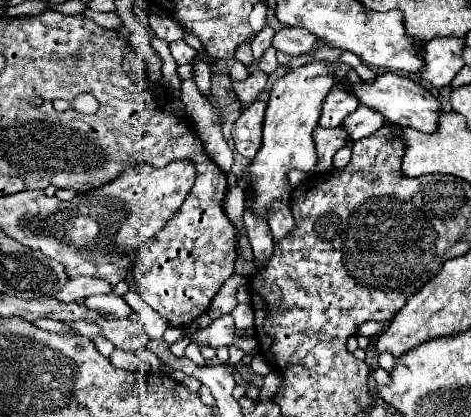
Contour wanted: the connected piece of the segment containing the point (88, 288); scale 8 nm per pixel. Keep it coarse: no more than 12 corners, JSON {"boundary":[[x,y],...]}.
{"boundary":[[70,278],[54,298],[74,302],[108,294],[112,286],[100,278]]}

